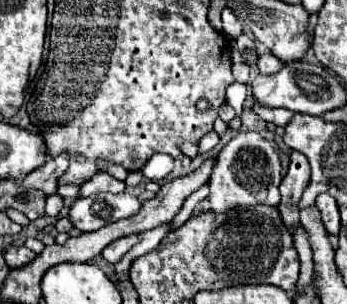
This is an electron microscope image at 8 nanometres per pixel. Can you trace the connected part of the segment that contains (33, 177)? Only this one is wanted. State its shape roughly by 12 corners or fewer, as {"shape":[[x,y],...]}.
{"shape":[[67,155],[49,159],[17,183],[23,191],[57,193]]}

